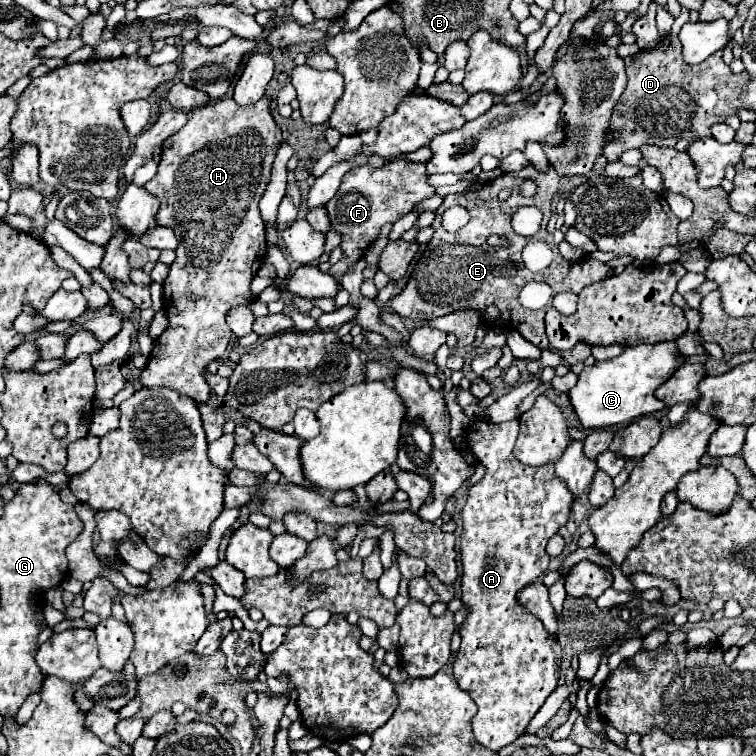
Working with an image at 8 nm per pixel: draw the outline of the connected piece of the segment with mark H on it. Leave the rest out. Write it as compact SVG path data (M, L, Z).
M266 92L260 102L252 106L238 106L232 98L222 98L188 112L186 126L164 140L158 174L144 186L146 192L160 198L156 224L172 228L178 238L178 260L172 262L170 274L164 282L164 310L170 324L158 338L158 344L154 344L148 366L140 374L140 382L148 388L172 388L182 392L182 396L190 396L198 404L205 404L212 391L202 376L202 370L210 360L226 354L232 338L232 330L226 324L226 314L230 308L250 304L254 300L248 284L266 256L264 222L258 212L258 202L270 182L272 162L282 144L282 130L272 118L270 100L270 92Z

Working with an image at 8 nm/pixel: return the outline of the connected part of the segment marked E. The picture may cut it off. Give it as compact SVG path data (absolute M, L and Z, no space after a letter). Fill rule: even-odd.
M532 162L522 168L520 172L514 174L502 174L498 178L494 178L492 182L486 182L482 188L478 190L468 190L462 194L448 194L444 196L444 202L440 206L440 214L450 208L450 206L464 206L470 212L470 222L454 232L448 234L436 214L436 220L432 224L434 228L434 236L430 238L430 242L418 252L416 256L416 264L412 274L408 276L408 282L404 286L404 290L394 296L390 300L390 306L396 314L404 316L404 318L436 318L436 316L446 316L452 312L458 312L462 308L476 308L476 312L480 312L480 318L486 318L486 308L488 306L496 306L500 310L500 322L494 326L500 328L516 328L528 342L536 344L536 346L548 346L548 338L544 332L544 312L542 310L526 310L520 302L518 302L518 294L522 290L522 286L530 280L540 280L546 282L554 288L554 292L580 292L584 286L594 284L598 280L604 280L608 274L612 274L612 268L608 268L604 262L592 260L590 256L580 258L580 262L568 262L564 260L560 254L556 254L556 260L540 274L532 274L522 260L522 248L532 240L532 238L522 238L518 236L512 228L510 228L510 210L516 206L536 206L542 210L544 220L542 220L542 228L538 234L534 234L534 240L546 240L550 242L552 238L546 232L546 224L552 216L550 212L550 202L552 196L558 192L558 182L560 176L556 170L552 170L552 166L548 166L548 170L538 170L532 166ZM524 178L532 178L538 184L538 194L532 198L522 198L518 196L518 184ZM502 190L512 190L510 198L500 202L498 194ZM492 234L500 234L504 240L508 240L506 246L490 246L488 244L488 236Z

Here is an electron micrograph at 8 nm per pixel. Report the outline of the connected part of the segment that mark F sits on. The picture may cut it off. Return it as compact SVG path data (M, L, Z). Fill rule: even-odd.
M394 160L394 162L388 162L388 164L386 164L384 168L380 168L380 170L370 168L370 166L360 166L360 168L348 170L348 172L344 174L344 180L342 180L342 184L340 184L340 188L338 188L338 192L336 192L336 196L334 196L332 200L328 200L328 204L326 204L326 214L328 214L328 218L330 218L330 228L332 228L334 232L340 232L340 236L342 236L342 242L340 242L342 260L340 260L338 264L331 265L330 270L328 270L328 274L334 276L338 284L342 282L342 276L344 276L344 274L352 268L352 264L356 262L356 250L368 248L368 246L376 240L376 236L378 236L382 224L386 224L386 222L392 222L392 224L394 224L398 218L402 218L404 214L408 214L414 204L418 204L420 200L430 198L430 196L434 194L434 188L428 186L428 182L426 182L426 180L428 180L428 174L426 174L426 166L424 166L424 164L414 164L414 162L408 162L408 160ZM394 162L402 162L402 176L400 176L400 178L398 178L398 176L392 178L392 176L388 174L388 166L394 164Z

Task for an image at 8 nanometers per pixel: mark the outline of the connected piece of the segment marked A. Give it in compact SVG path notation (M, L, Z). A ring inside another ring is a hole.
M476 418L464 430L464 436L466 446L486 468L486 474L470 488L468 500L462 508L462 604L468 608L468 614L458 630L462 644L454 662L454 676L458 686L468 692L478 706L478 712L472 718L476 742L490 750L500 750L524 734L530 718L540 710L560 680L560 644L544 630L536 616L516 602L516 592L542 578L548 570L550 556L546 544L568 522L574 498L566 484L554 474L554 464L532 468L514 458L512 448L518 436L518 420L496 424L486 418Z

